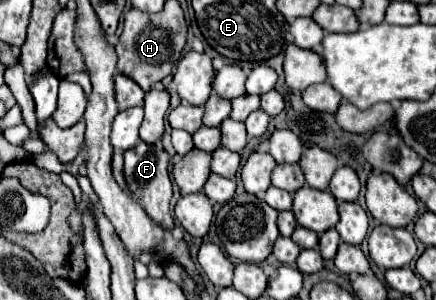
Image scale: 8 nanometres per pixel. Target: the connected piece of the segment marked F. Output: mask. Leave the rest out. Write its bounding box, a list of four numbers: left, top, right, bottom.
[124,142,174,230]

